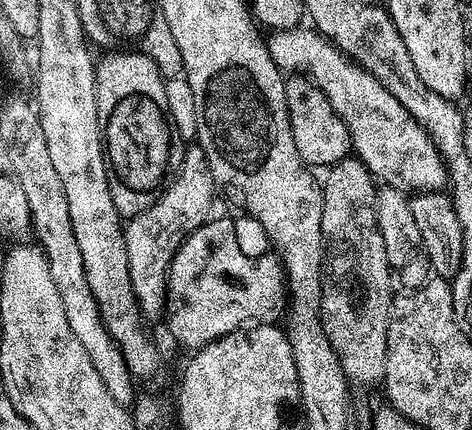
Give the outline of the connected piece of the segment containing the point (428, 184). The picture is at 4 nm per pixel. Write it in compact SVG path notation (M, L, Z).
M310 27L271 32L266 44L280 70L305 73L311 84L327 97L333 112L341 117L349 129L355 156L366 165L374 179L407 195L445 190L448 166L444 164L434 141L370 72L358 66Z

